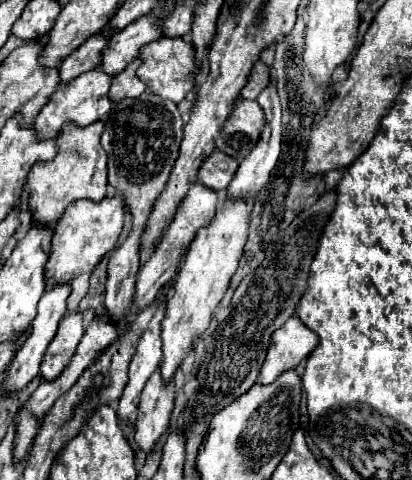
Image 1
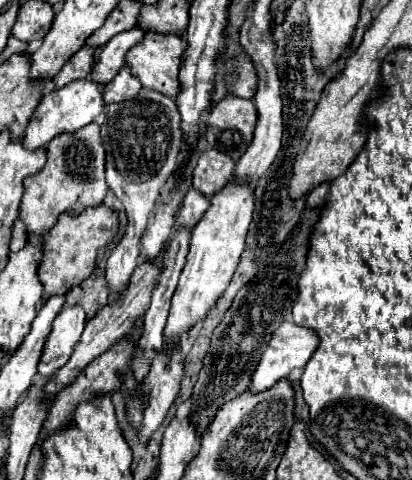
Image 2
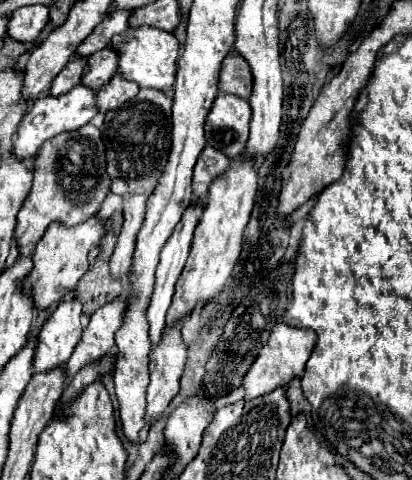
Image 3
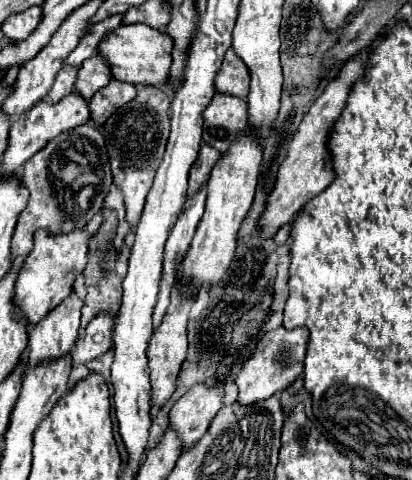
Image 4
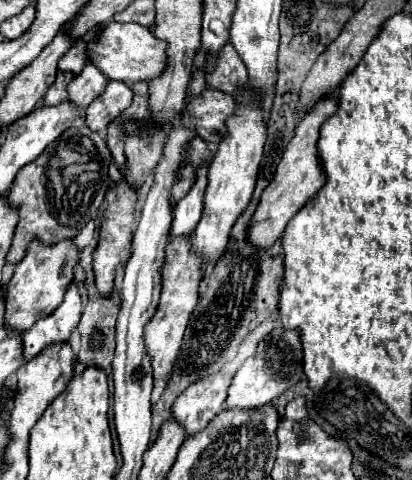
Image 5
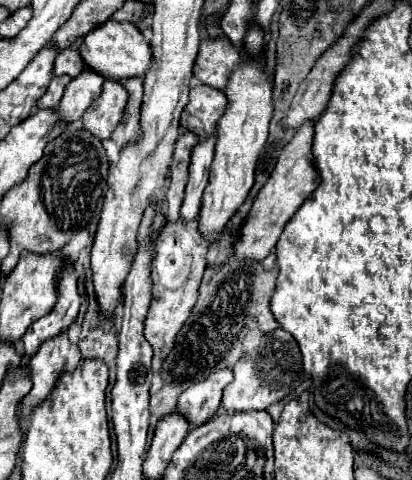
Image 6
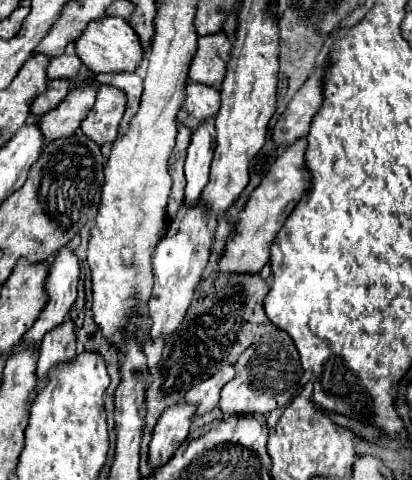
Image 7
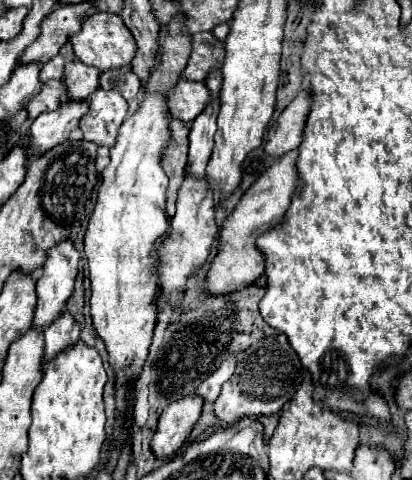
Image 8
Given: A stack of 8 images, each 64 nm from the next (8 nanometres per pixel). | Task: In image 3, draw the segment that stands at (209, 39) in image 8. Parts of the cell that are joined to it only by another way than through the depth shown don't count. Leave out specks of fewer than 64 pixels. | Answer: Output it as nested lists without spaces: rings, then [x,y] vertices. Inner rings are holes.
[[[232,52],[224,58],[218,88],[240,98],[248,98],[252,94],[252,72],[248,68],[248,62],[240,54]]]

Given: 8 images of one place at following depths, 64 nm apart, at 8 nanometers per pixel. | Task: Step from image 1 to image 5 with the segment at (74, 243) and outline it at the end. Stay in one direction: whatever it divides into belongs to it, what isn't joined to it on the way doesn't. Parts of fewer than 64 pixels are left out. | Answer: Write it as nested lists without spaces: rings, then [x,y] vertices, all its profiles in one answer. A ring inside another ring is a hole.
[[[72,238],[56,244],[40,244],[32,240],[24,260],[18,264],[14,278],[6,284],[6,324],[14,330],[28,330],[34,322],[48,316],[62,304],[68,286],[74,280],[74,266],[80,260],[80,248]]]

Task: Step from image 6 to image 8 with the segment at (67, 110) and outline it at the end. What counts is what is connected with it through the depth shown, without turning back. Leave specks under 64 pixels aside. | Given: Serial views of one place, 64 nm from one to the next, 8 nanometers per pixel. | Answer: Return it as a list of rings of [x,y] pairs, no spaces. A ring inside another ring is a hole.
[[[84,100],[84,104],[60,104],[58,110],[40,114],[28,130],[30,136],[28,154],[40,156],[42,152],[48,152],[52,146],[68,140],[70,132],[78,128],[80,116],[84,116],[86,110],[88,102]]]

